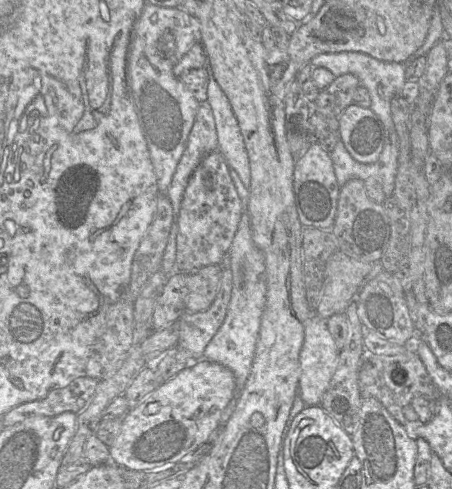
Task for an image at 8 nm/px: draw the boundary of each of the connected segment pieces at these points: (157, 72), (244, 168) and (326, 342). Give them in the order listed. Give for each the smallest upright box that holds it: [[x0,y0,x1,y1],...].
[[128,3,200,192],[207,71,250,187],[298,312,340,406]]

